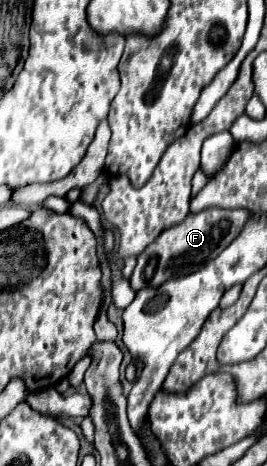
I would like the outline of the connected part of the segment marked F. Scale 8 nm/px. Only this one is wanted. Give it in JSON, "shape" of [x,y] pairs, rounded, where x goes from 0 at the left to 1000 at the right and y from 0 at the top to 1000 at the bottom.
{"shape":[[[783,444],[745,457],[708,457],[678,479],[618,491],[581,521],[566,521],[521,552],[513,552],[513,573],[498,577],[498,590],[483,599],[491,620],[521,624],[551,612],[596,616],[603,607],[648,599],[648,594],[685,594],[745,573],[775,569],[790,556],[805,556],[910,491],[925,479],[933,457],[910,448],[828,448],[828,444]]]}

